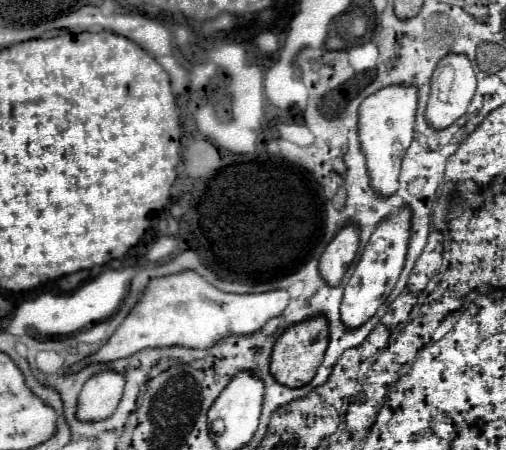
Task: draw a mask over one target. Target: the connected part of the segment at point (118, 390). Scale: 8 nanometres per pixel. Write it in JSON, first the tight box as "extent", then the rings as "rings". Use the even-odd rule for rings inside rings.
{"extent":[78,370,126,420],"rings":[[[104,370],[88,378],[78,398],[78,418],[80,420],[100,420],[108,418],[120,404],[126,386],[124,374],[116,370]]]}

